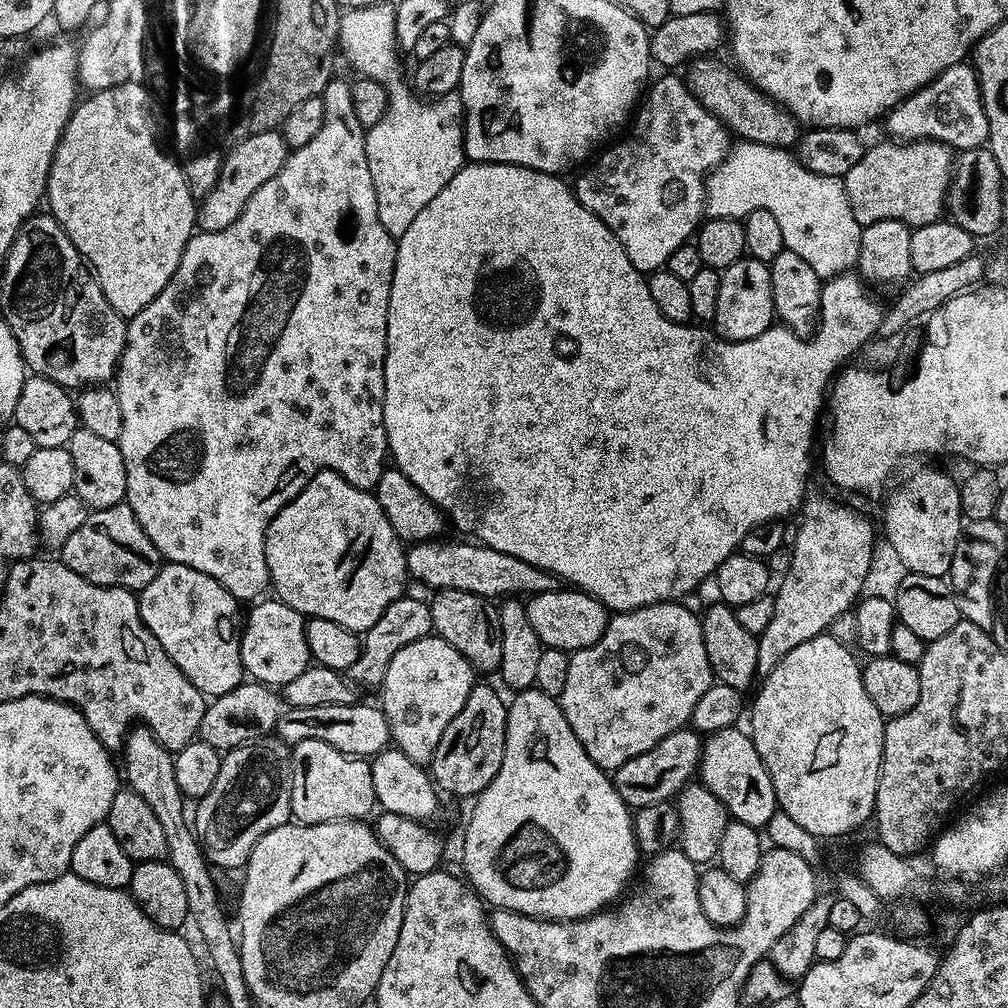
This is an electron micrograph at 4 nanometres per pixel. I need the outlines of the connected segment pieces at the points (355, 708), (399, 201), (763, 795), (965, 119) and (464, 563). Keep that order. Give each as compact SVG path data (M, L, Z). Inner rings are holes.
M375 703L347 704L346 706L302 706L281 711L274 729L275 735L291 746L307 740L321 740L334 750L342 750L347 756L371 758L389 747L392 731L384 717L383 708ZM373 704L373 705L372 705Z
M374 2L365 8L349 8L341 15L340 18L340 38L338 41L339 51L344 52L344 56L357 68L357 73L360 76L369 76L378 82L382 82L382 86L386 86L388 91L388 109L386 114L382 114L382 119L372 128L367 129L364 137L364 145L366 146L366 162L370 166L370 178L374 182L374 194L378 202L378 222L382 222L382 226L386 226L386 230L393 238L398 238L402 234L406 234L406 229L409 228L410 222L414 222L414 218L418 218L418 214L422 214L422 210L426 210L426 206L430 206L430 202L434 202L434 198L438 198L438 194L442 190L442 186L446 186L446 182L450 182L450 178L454 178L454 174L458 174L458 170L463 168L466 163L464 154L464 103L460 100L459 95L449 94L436 99L421 98L414 94L411 87L404 88L404 84L400 81L400 60L398 49L396 47L396 9L391 3L380 4Z
M736 726L718 730L704 740L698 780L722 802L731 819L764 830L767 829L771 816L778 811L774 782L770 782L770 774L751 735L747 731L739 730Z
M961 62L942 70L926 86L922 86L914 94L907 96L900 105L887 113L889 137L900 142L909 140L937 140L953 150L965 152L971 148L983 148L988 142L988 123L980 94L980 83L976 77L976 69L971 63Z
M423 540L421 544L411 545L407 549L408 574L413 581L421 580L422 583L429 584L432 590L466 590L485 598L524 598L537 592L561 591L562 581L559 576L544 572L538 566L530 566L530 562L522 562L522 558L502 554L479 542L455 544L454 541L447 540Z

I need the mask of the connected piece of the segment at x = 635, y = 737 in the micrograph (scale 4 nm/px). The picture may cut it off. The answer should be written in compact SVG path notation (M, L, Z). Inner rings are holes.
M661 602L658 604L647 604L644 608L635 608L633 612L618 612L609 619L606 630L598 643L590 648L580 648L570 655L570 675L566 677L566 690L558 698L560 709L564 712L566 722L570 722L570 730L582 742L582 750L590 754L590 758L598 767L605 770L615 770L622 766L622 762L630 762L630 758L638 758L638 754L646 754L666 734L685 727L690 721L692 711L698 706L698 698L706 693L708 687L714 683L712 667L706 658L706 642L702 638L701 617L696 616L688 608L683 608L680 602Z

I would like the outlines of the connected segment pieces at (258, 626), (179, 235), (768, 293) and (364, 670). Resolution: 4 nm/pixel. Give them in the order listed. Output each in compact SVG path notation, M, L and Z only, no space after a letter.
M278 598L261 599L247 609L246 619L242 624L240 653L245 673L255 683L267 686L283 686L294 682L298 674L310 667L306 630L306 617Z
M136 83L119 84L101 92L93 92L87 97L89 100L81 99L72 109L72 116L66 122L64 133L52 159L46 193L47 211L62 226L62 230L70 238L70 242L74 242L74 246L86 261L87 267L91 269L99 282L102 294L106 294L106 302L110 302L110 306L114 306L114 310L119 316L125 318L138 315L143 308L150 306L150 302L154 302L154 298L158 298L158 294L162 294L166 282L170 282L174 270L178 270L178 262L182 258L182 250L186 250L186 242L190 242L190 238L197 231L197 197L190 194L190 186L184 177L181 161L171 151L168 153L160 145L160 116L156 113L155 106L152 105L153 93L143 83L141 83L142 85Z
M745 255L734 266L723 269L718 286L718 306L714 328L726 340L749 340L758 338L773 327L776 307L772 301L772 270L761 260Z
M405 594L400 599L390 602L382 618L378 618L378 622L374 622L374 626L370 626L367 632L363 633L360 657L356 659L354 666L347 668L347 679L361 689L379 689L384 683L386 669L390 666L394 654L398 654L402 646L410 646L410 642L418 642L418 638L426 638L433 635L433 632L432 609L427 599L415 600L411 594Z

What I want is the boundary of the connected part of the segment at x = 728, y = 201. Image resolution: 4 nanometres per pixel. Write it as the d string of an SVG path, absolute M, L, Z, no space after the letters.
M740 140L728 149L727 156L706 177L706 212L711 218L730 218L743 221L754 210L770 210L778 226L782 226L785 249L802 258L822 278L840 276L856 268L861 225L850 210L844 181L838 176L814 174L800 165L799 160L788 148L775 148L758 142Z

